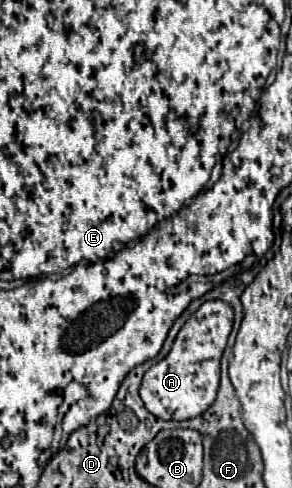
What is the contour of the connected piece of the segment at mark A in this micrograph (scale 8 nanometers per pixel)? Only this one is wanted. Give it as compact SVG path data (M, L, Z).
M206 301L176 335L172 351L144 373L140 397L146 409L160 419L194 419L216 399L220 383L220 357L232 331L234 311L224 301Z

